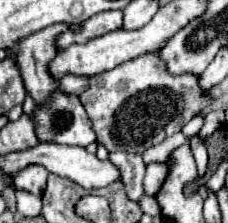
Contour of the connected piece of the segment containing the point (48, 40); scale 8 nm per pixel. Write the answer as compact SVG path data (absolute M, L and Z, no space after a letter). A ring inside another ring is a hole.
M54 23L30 39L22 39L16 47L16 61L22 71L26 91L32 95L34 103L44 103L48 95L58 87L48 71L48 63L56 57L58 47L54 47L54 35L66 31L66 27L78 27L78 23Z

